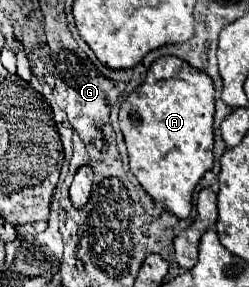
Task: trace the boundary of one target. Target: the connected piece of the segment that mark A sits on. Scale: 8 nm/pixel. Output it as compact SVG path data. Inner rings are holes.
M163 56L155 60L145 76L145 82L131 92L119 110L119 124L129 152L129 168L137 176L143 190L157 202L165 204L177 218L187 218L191 212L193 190L207 170L213 168L213 114L215 90L213 80L189 66L177 56Z

